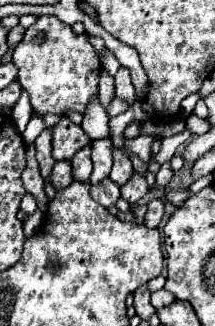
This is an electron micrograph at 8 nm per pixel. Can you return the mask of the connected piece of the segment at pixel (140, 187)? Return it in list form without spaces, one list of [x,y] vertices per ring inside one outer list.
[[[134,173],[132,179],[120,189],[120,193],[122,193],[122,199],[126,199],[130,203],[130,209],[134,209],[136,203],[148,193],[148,183],[146,183],[144,177]]]

